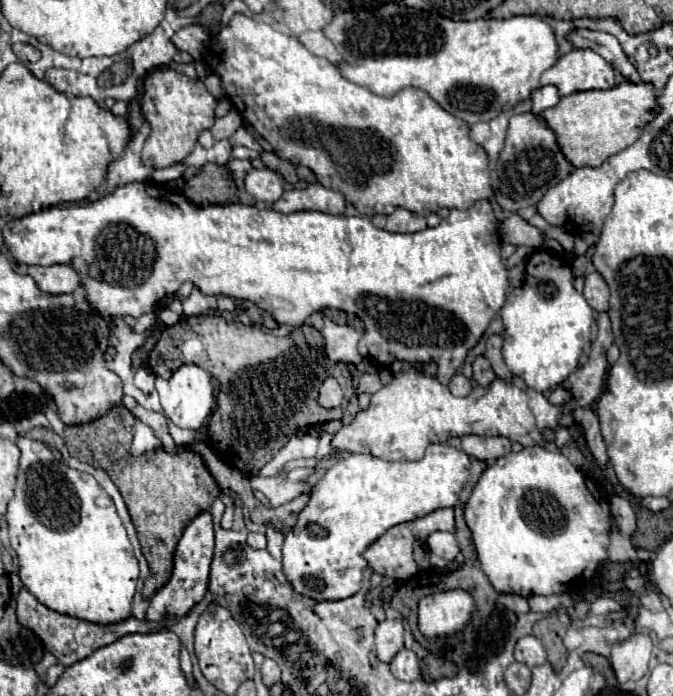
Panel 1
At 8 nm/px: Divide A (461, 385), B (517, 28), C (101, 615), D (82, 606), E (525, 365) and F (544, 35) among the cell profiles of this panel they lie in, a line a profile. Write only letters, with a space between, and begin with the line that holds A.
A
B F
C D
E

